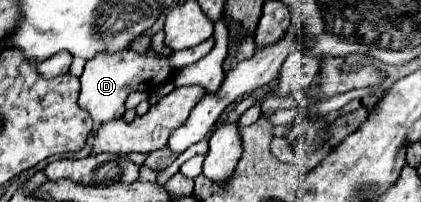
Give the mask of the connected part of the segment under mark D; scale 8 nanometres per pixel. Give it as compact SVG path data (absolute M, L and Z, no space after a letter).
M207 39L195 47L183 49L183 51L173 51L171 57L161 57L157 51L149 49L145 55L135 53L133 49L121 51L121 53L113 53L113 55L103 55L99 53L95 59L87 61L85 71L81 75L81 95L79 95L79 105L89 111L89 115L93 117L95 125L101 125L105 121L111 119L121 119L125 113L125 99L129 93L133 91L153 91L161 85L161 77L163 79L171 79L171 75L179 69L183 69L185 65L191 65L195 61L199 61L201 57L205 57L215 45L215 39Z

